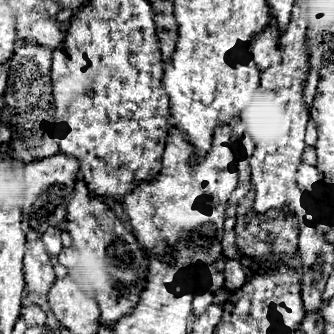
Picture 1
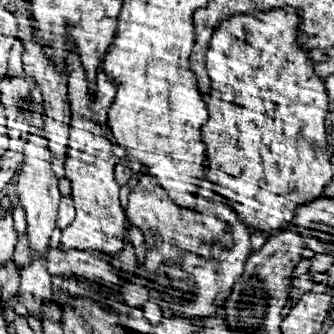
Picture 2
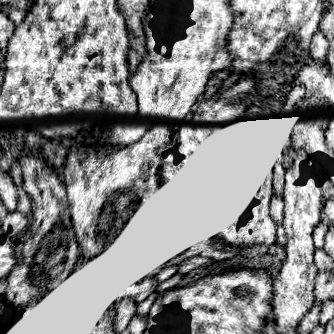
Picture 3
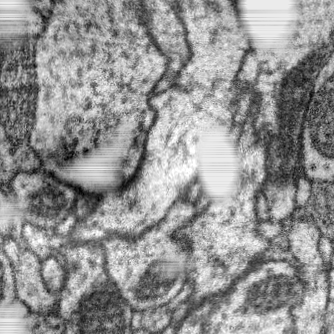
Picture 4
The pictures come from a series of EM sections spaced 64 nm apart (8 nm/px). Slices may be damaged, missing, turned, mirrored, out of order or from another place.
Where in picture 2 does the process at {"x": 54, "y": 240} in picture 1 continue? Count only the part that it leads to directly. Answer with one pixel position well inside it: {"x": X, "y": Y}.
{"x": 320, "y": 263}

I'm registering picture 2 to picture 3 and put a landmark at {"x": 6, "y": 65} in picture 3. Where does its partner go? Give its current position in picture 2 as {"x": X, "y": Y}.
{"x": 326, "y": 111}

